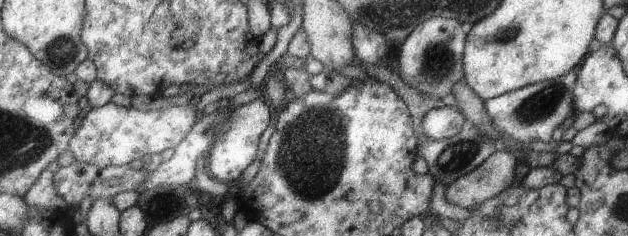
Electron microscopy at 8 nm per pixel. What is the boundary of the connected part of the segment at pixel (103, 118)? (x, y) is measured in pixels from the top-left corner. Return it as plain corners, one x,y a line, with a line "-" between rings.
111,102
98,108
90,107
82,114
81,126
73,133
68,149
75,160
101,169
127,165
133,159
179,147
181,140
185,139
195,125
195,112
196,109
189,104
149,111
126,108

